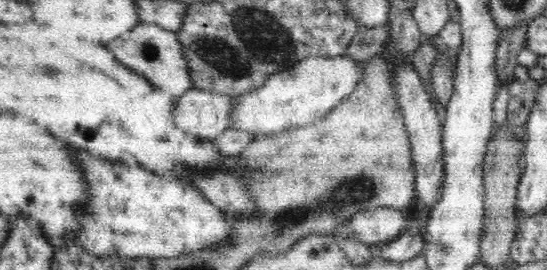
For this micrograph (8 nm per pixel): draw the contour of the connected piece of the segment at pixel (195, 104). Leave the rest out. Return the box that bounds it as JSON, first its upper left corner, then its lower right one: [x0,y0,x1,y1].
[172,89,242,140]

